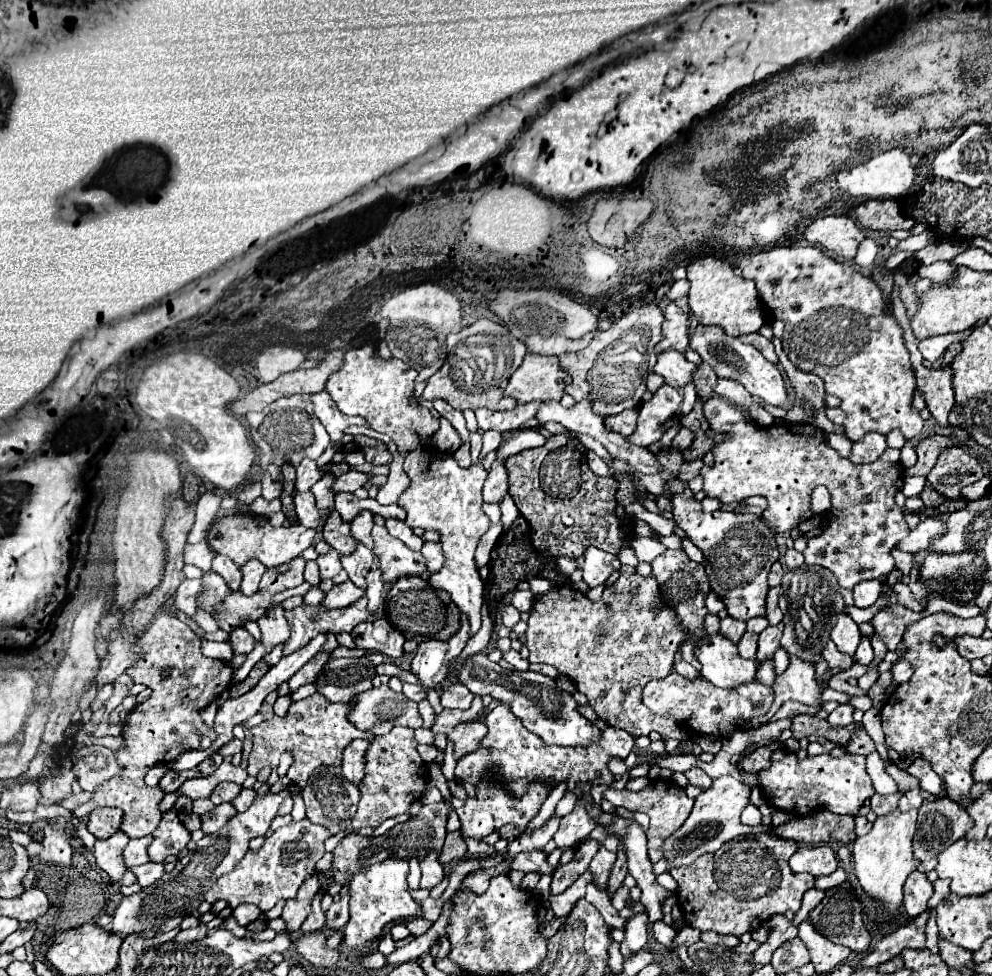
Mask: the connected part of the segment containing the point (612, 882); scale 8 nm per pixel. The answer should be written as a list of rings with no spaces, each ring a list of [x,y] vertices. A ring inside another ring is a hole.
[[[619,845],[617,859],[613,869],[611,870],[611,875],[609,876],[609,891],[607,891],[607,894],[610,899],[613,898],[617,889],[621,887],[627,872],[627,858],[625,855],[625,850],[623,849],[622,845]]]

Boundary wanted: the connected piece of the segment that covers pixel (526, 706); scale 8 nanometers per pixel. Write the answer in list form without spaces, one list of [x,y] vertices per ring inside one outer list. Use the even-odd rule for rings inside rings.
[[[479,653],[479,655],[473,655],[469,659],[465,659],[465,663],[459,667],[457,671],[457,677],[459,681],[475,695],[491,695],[495,701],[503,703],[503,705],[509,705],[511,711],[523,721],[525,727],[531,729],[531,733],[535,735],[541,735],[541,739],[547,743],[547,745],[559,745],[559,747],[589,747],[593,743],[597,743],[601,739],[601,729],[585,719],[579,711],[577,711],[577,701],[573,699],[571,693],[559,693],[559,719],[555,717],[547,717],[541,707],[539,707],[539,701],[537,701],[537,691],[541,685],[547,685],[547,683],[539,683],[539,673],[533,673],[533,671],[513,671],[513,669],[503,669],[499,663],[493,663],[487,659],[487,655]]]

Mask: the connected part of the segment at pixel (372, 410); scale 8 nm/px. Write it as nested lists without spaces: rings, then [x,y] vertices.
[[[373,347],[351,349],[343,357],[341,369],[329,375],[327,391],[345,415],[363,417],[371,429],[387,433],[399,451],[405,457],[405,471],[411,479],[411,485],[401,493],[399,505],[405,509],[409,527],[423,527],[425,531],[435,529],[441,533],[441,545],[445,551],[445,565],[439,573],[429,577],[429,583],[435,589],[447,591],[459,609],[467,615],[473,637],[481,627],[481,607],[483,607],[483,579],[479,577],[475,565],[475,545],[479,537],[489,529],[491,521],[483,513],[481,489],[487,479],[483,463],[475,463],[467,469],[459,467],[451,455],[433,453],[429,447],[429,435],[439,429],[439,419],[431,415],[429,409],[417,405],[411,407],[407,397],[413,395],[417,371],[413,371],[401,359],[385,361]]]

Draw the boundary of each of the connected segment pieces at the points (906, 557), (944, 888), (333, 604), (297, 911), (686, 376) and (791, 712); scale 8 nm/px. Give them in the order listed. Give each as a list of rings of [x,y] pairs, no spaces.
[[[893,549],[893,559],[895,559],[895,569],[899,569],[899,571],[903,573],[903,577],[907,577],[909,571],[911,571],[913,555],[909,555],[909,553],[901,553],[899,549]]]
[[[937,879],[937,881],[933,883],[933,887],[935,887],[935,893],[933,893],[933,897],[929,899],[929,907],[931,907],[931,909],[937,907],[937,903],[941,903],[941,901],[951,893],[949,879]]]
[[[345,581],[341,585],[335,585],[325,595],[325,599],[321,601],[321,607],[325,607],[325,609],[339,609],[339,607],[345,607],[345,605],[355,603],[363,595],[365,595],[365,591],[361,591],[359,587],[355,587],[351,581]]]
[[[311,875],[297,891],[297,895],[289,901],[285,901],[285,907],[283,907],[283,913],[281,913],[281,919],[285,921],[285,931],[287,933],[295,933],[301,929],[303,921],[307,919],[309,911],[311,911],[311,899],[313,895],[321,889],[319,881],[315,875]]]
[[[667,351],[667,353],[661,353],[653,371],[657,375],[661,375],[665,379],[667,385],[671,387],[679,387],[683,389],[685,385],[689,385],[693,381],[693,375],[695,375],[695,365],[689,363],[683,353],[677,353],[677,351]]]
[[[787,701],[783,703],[778,712],[774,715],[773,720],[793,718],[799,714],[816,715],[822,708],[803,705],[796,701]]]

